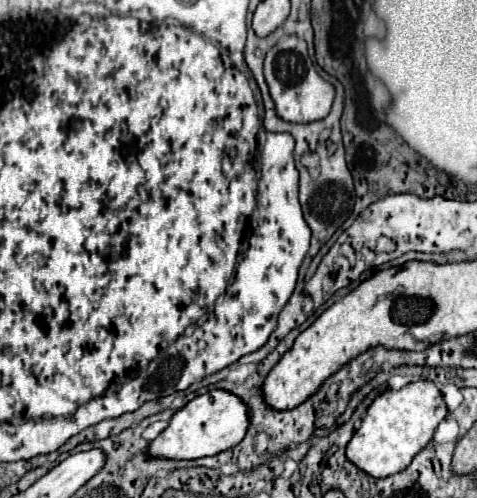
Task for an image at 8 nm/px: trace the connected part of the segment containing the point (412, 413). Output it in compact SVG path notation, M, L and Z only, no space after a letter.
M416 380L400 390L384 390L368 406L360 428L346 446L346 458L374 478L386 478L400 472L432 440L432 434L446 412L442 394L430 380Z

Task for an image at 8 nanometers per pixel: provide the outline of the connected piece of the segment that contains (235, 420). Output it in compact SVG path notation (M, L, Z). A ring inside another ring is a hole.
M210 390L206 394L190 400L182 410L178 410L168 428L150 444L150 456L166 456L176 460L194 460L202 456L214 456L228 448L234 448L246 436L250 426L250 408L248 404L228 392L228 390Z

